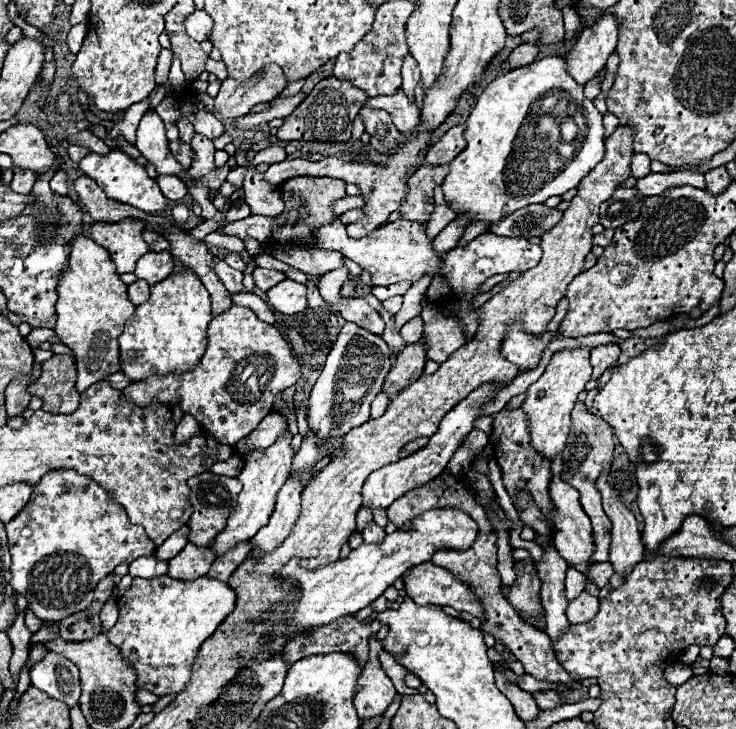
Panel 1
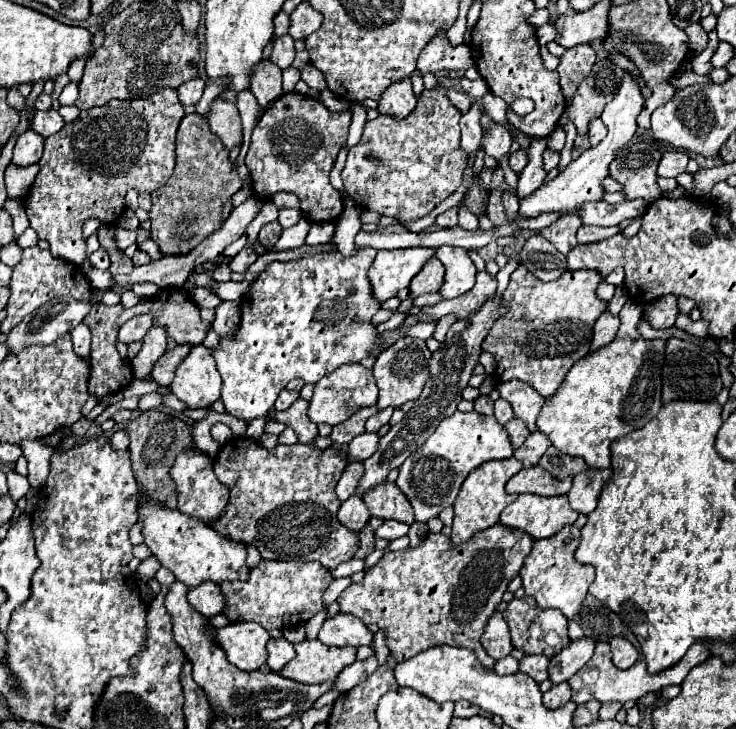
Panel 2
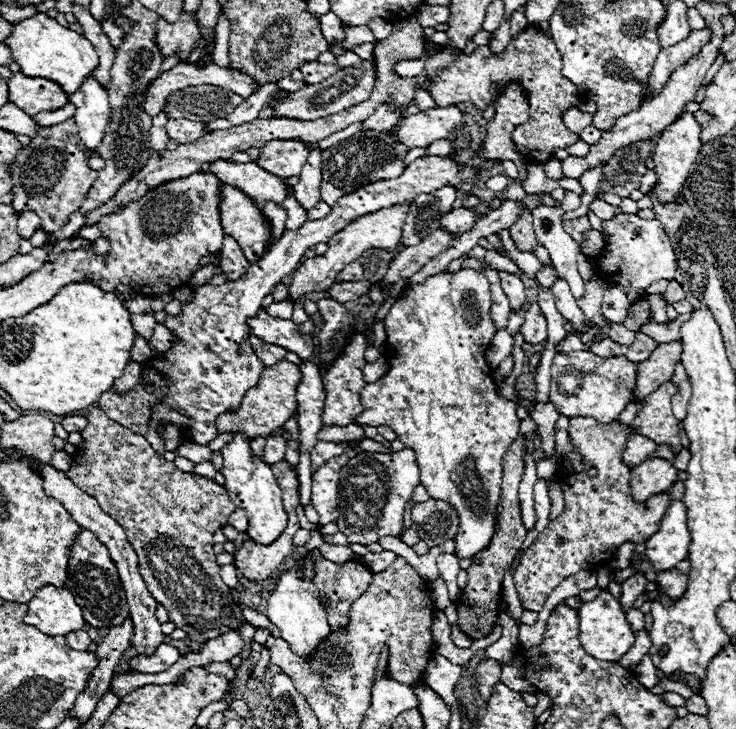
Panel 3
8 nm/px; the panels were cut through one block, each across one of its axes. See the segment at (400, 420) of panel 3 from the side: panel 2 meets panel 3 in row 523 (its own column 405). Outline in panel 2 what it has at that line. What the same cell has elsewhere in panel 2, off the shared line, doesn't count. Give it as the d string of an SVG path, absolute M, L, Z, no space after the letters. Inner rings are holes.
M460 412L444 418L436 432L398 468L400 476L396 486L410 500L416 522L428 522L436 518L444 508L452 506L466 476L488 460L504 460L514 454L510 438L504 426L496 424L494 416L482 416L478 412Z

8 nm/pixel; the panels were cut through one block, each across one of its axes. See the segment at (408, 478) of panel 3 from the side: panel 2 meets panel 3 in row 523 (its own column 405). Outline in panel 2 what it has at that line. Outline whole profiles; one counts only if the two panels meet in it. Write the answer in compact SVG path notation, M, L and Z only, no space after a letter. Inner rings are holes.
M404 336L400 338L396 344L392 344L388 350L384 350L378 358L376 364L372 368L374 378L378 382L378 408L386 408L386 406L394 406L398 408L404 402L416 400L424 388L424 384L430 380L430 372L428 372L428 364L430 364L432 352L428 350L426 342L420 338L410 338Z

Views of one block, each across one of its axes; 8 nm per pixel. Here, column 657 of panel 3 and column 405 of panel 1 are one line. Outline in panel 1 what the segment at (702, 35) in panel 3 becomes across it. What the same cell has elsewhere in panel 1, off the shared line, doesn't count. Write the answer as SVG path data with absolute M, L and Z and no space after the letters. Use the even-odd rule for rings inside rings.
M406 56L404 58L402 80L404 80L404 84L402 84L404 94L408 94L408 98L412 98L412 102L414 102L414 88L420 82L420 70L418 70L418 62L412 56Z

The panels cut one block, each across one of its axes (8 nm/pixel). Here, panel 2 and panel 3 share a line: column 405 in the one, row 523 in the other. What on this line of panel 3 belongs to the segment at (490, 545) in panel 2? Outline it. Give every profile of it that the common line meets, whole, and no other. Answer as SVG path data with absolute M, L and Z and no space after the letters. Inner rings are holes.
M570 418L568 434L574 450L582 454L588 464L596 466L598 474L594 478L584 472L570 474L562 482L566 510L524 550L520 566L514 572L514 584L524 610L540 612L550 592L554 592L562 580L608 560L612 552L628 540L636 544L646 542L658 530L672 500L668 494L656 494L644 504L636 504L630 496L630 468L622 462L622 450L632 432L630 426L622 426L620 422L600 424L594 418Z

